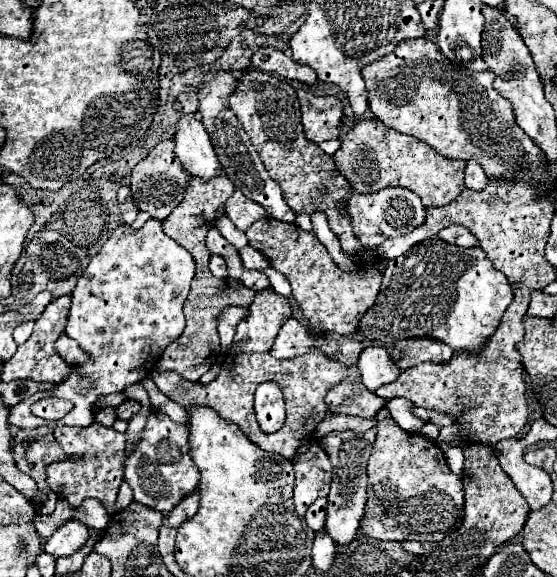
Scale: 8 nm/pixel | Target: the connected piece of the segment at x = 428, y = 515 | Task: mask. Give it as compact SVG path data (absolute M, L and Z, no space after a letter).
M392 417L378 421L376 425L378 437L368 461L368 501L364 507L364 517L360 529L374 539L382 541L442 541L450 531L460 527L462 519L462 505L464 505L464 491L462 481L454 475L446 463L444 451L436 445L436 441L420 435L404 431L396 425Z

